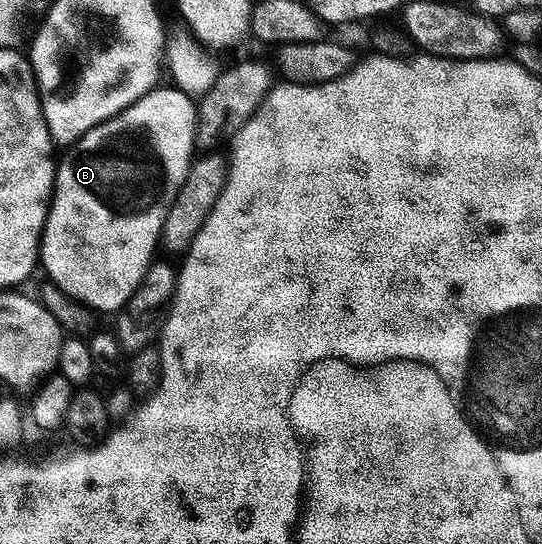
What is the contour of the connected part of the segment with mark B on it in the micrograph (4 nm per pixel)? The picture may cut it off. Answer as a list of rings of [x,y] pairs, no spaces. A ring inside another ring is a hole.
[[[163,84],[151,90],[145,96],[141,96],[129,108],[125,108],[117,116],[89,128],[85,136],[81,136],[66,151],[64,158],[60,157],[55,171],[54,193],[51,196],[51,207],[47,213],[47,222],[43,225],[43,240],[41,243],[41,266],[47,269],[46,277],[64,290],[71,298],[76,298],[83,305],[91,307],[92,311],[112,310],[118,312],[127,305],[128,300],[133,296],[133,292],[139,287],[147,269],[151,267],[153,259],[156,257],[155,249],[160,249],[163,237],[163,225],[165,216],[169,216],[169,208],[181,188],[185,184],[185,176],[189,172],[191,163],[197,154],[195,143],[197,106],[192,95]]]

